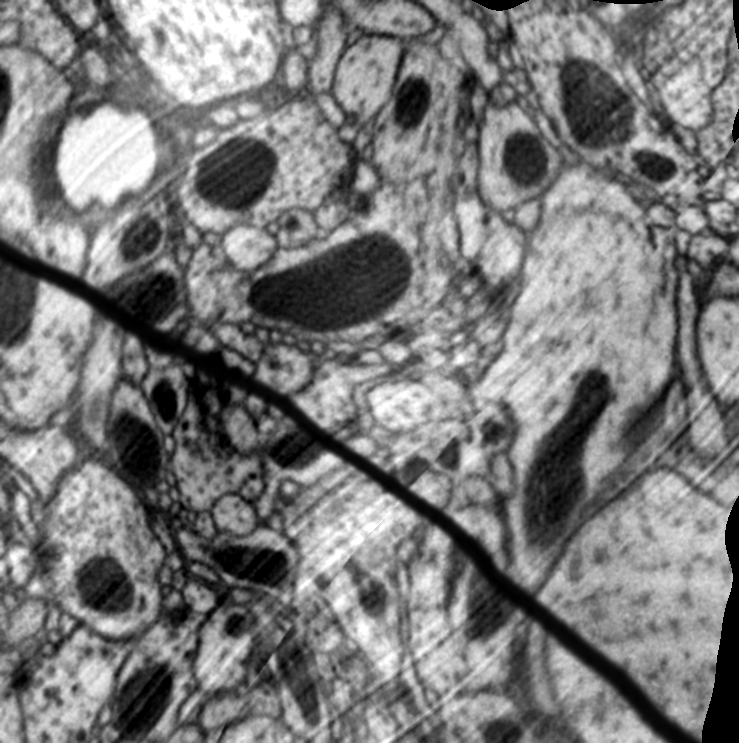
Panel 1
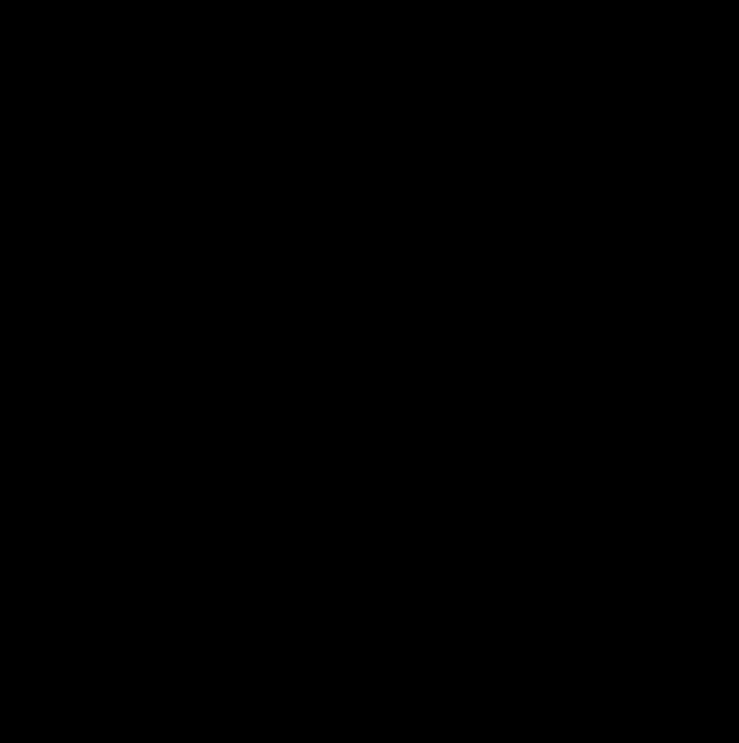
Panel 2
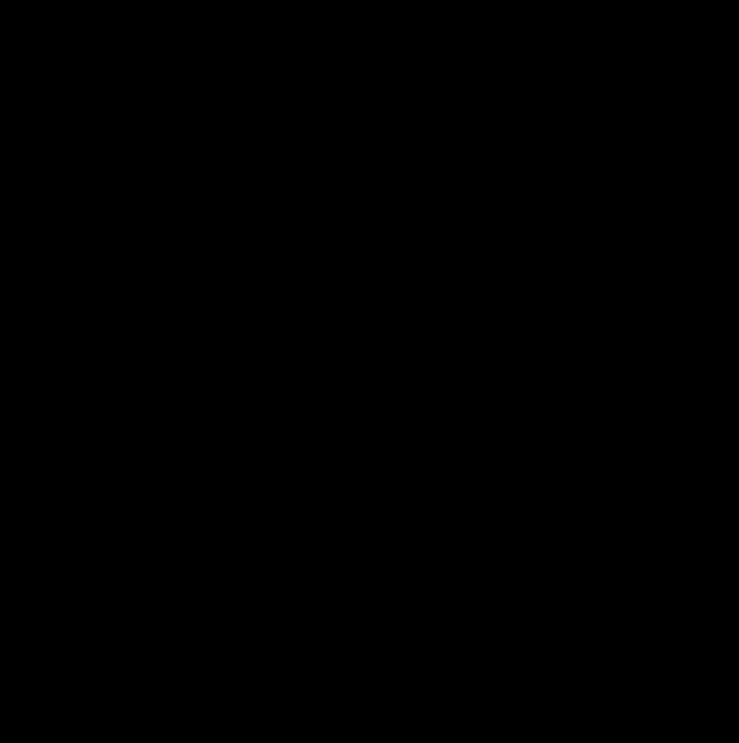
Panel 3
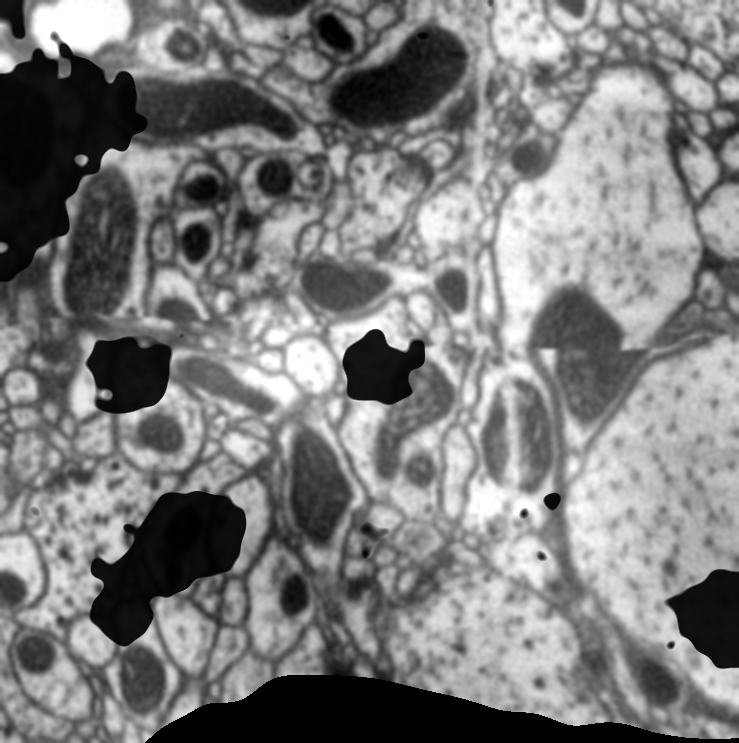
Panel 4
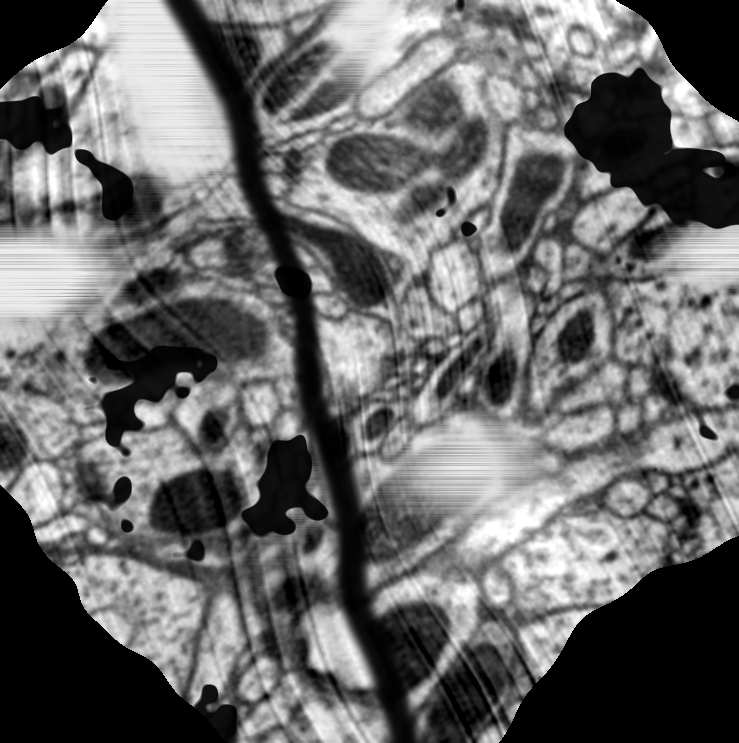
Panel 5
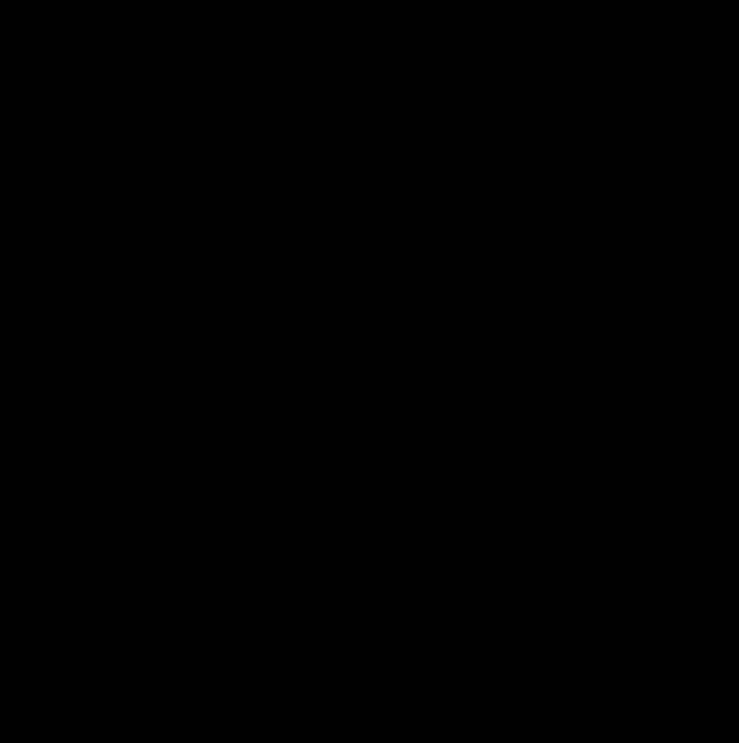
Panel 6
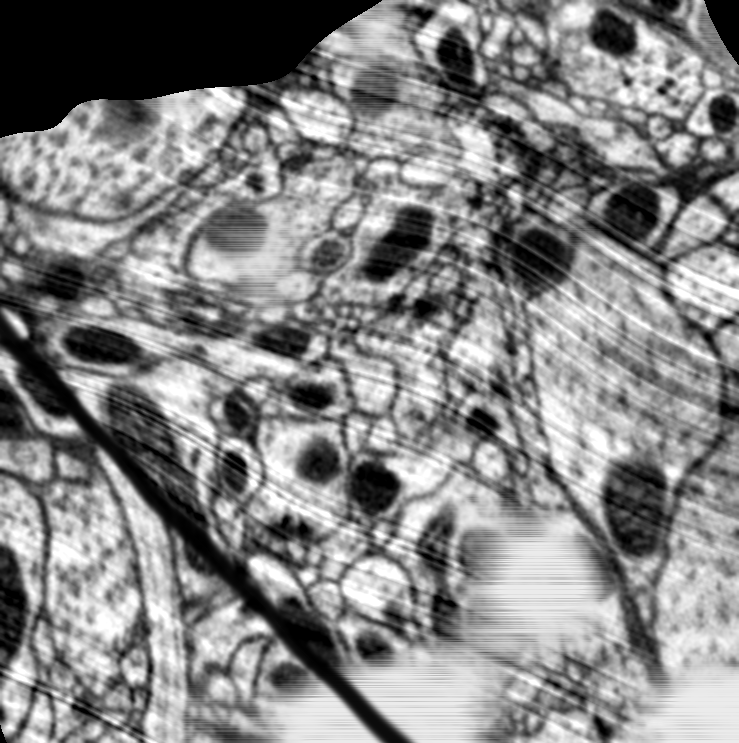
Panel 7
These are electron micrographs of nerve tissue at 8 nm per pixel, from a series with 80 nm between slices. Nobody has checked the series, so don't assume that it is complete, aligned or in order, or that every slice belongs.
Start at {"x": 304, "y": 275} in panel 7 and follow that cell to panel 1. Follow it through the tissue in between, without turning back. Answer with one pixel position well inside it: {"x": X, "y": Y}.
{"x": 250, "y": 248}

